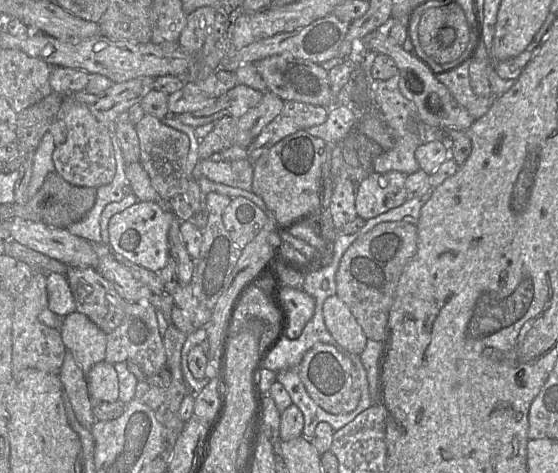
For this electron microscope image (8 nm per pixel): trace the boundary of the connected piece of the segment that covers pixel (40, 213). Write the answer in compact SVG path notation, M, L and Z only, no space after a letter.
M53 171L25 205L37 222L67 228L87 215L95 204L96 195L97 188L72 185Z

